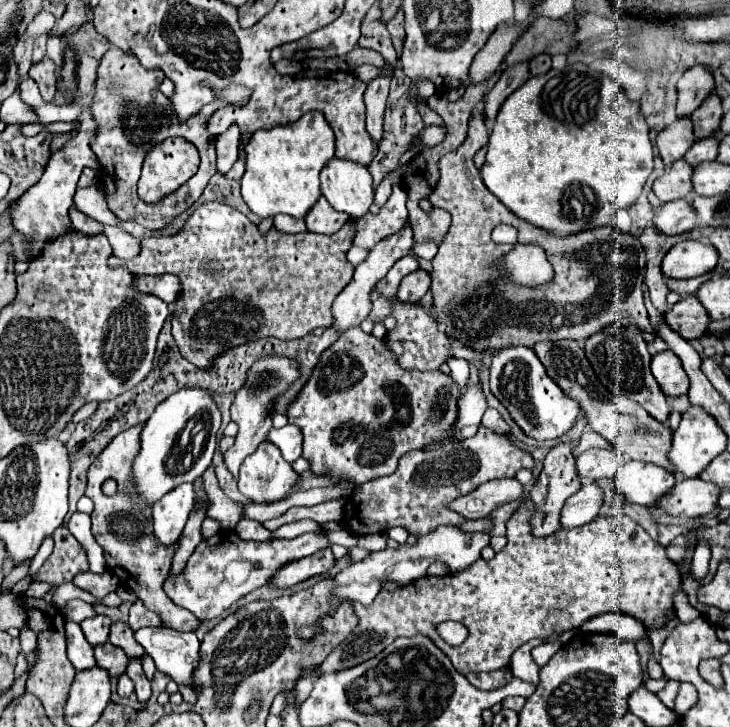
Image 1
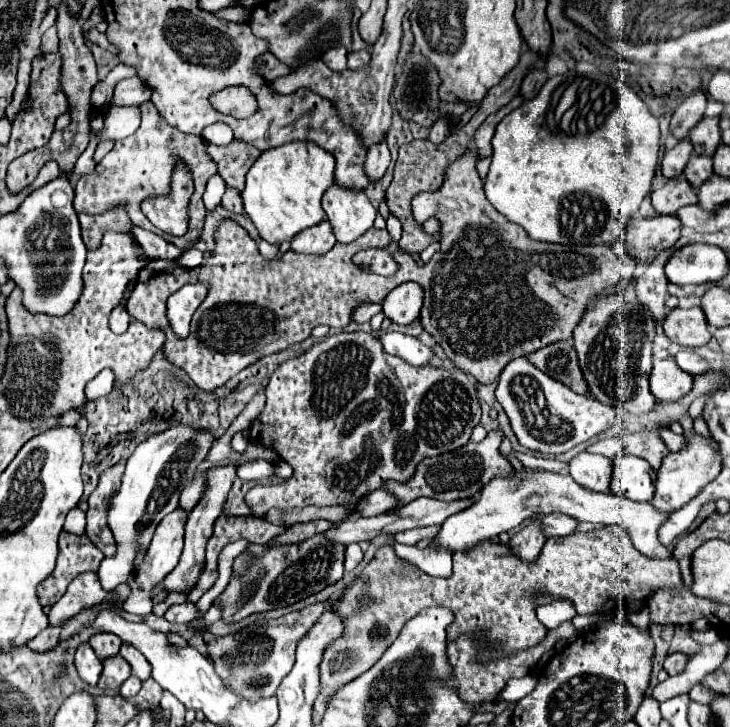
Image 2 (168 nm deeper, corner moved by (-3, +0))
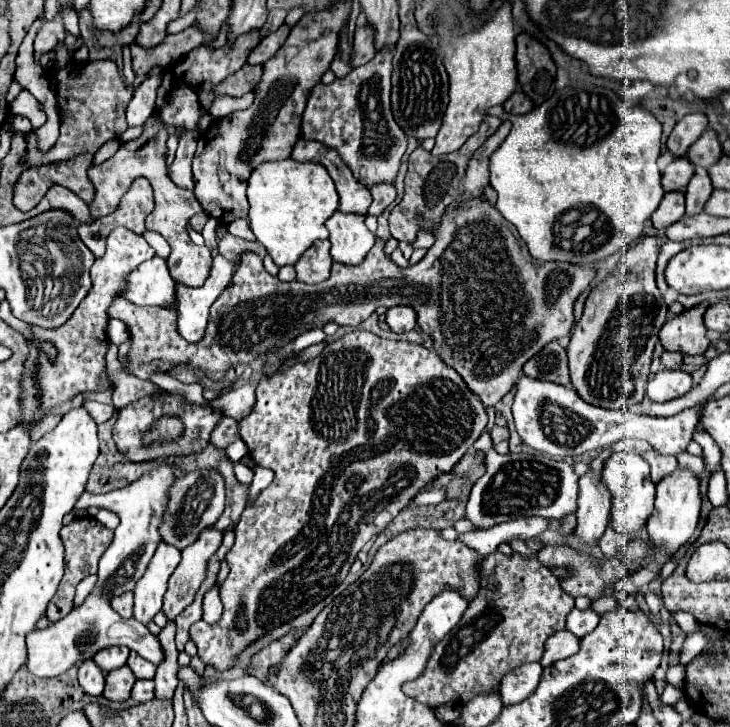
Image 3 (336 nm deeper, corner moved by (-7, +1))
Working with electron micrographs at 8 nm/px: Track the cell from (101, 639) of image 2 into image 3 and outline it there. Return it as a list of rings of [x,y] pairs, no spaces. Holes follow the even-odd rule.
[[[111,646],[111,648],[105,648],[105,650],[99,650],[93,658],[93,662],[105,672],[109,674],[111,670],[117,670],[121,668],[125,662],[127,662],[127,656],[129,656],[129,650],[125,646]]]

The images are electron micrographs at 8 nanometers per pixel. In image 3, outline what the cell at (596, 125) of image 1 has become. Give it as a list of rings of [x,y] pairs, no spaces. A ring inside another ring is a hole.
[[[579,82],[579,84],[571,86],[571,96],[569,96],[569,88],[563,88],[563,90],[555,92],[547,102],[543,102],[539,108],[531,110],[529,114],[511,116],[511,122],[513,122],[513,128],[511,128],[509,136],[499,146],[499,150],[495,150],[493,156],[491,156],[491,166],[489,166],[491,186],[495,188],[495,192],[499,196],[497,198],[497,210],[503,214],[503,218],[507,222],[511,222],[517,228],[519,236],[527,244],[533,258],[555,260],[555,262],[571,262],[571,264],[579,264],[579,266],[593,266],[595,262],[599,262],[603,258],[609,258],[611,254],[627,250],[627,246],[633,244],[643,234],[645,222],[651,218],[653,210],[657,210],[661,198],[665,196],[665,192],[661,188],[661,172],[657,168],[657,158],[659,158],[659,152],[661,152],[661,124],[657,122],[657,118],[649,110],[645,110],[643,106],[627,104],[617,90]],[[581,218],[585,218],[585,224],[577,226],[577,230],[571,238],[563,238],[561,236],[561,226],[579,224]]]

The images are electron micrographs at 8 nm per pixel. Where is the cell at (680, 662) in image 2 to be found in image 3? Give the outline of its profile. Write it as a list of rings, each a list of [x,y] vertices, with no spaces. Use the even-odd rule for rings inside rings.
[[[677,664],[677,666],[671,666],[671,668],[667,670],[667,680],[669,680],[669,684],[681,688],[681,686],[683,686],[683,678],[685,678],[685,666]]]

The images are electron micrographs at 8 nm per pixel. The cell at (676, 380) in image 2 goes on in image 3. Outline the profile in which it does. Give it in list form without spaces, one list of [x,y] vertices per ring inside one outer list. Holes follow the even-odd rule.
[[[661,370],[649,380],[647,396],[653,402],[667,402],[691,390],[691,374],[685,370]]]

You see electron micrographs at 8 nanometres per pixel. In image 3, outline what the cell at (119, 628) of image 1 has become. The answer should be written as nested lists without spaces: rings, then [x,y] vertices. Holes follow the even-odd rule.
[[[135,652],[129,654],[127,666],[133,670],[133,674],[135,674],[139,680],[153,680],[153,678],[155,678],[155,664],[143,660],[143,658],[141,658],[139,654],[135,654]]]

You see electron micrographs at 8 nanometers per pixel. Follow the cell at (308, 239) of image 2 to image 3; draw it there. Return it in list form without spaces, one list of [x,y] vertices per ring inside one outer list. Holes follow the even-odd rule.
[[[321,240],[315,242],[295,264],[297,270],[297,280],[305,282],[305,284],[317,284],[329,278],[331,272],[331,256],[329,256],[329,240]]]

